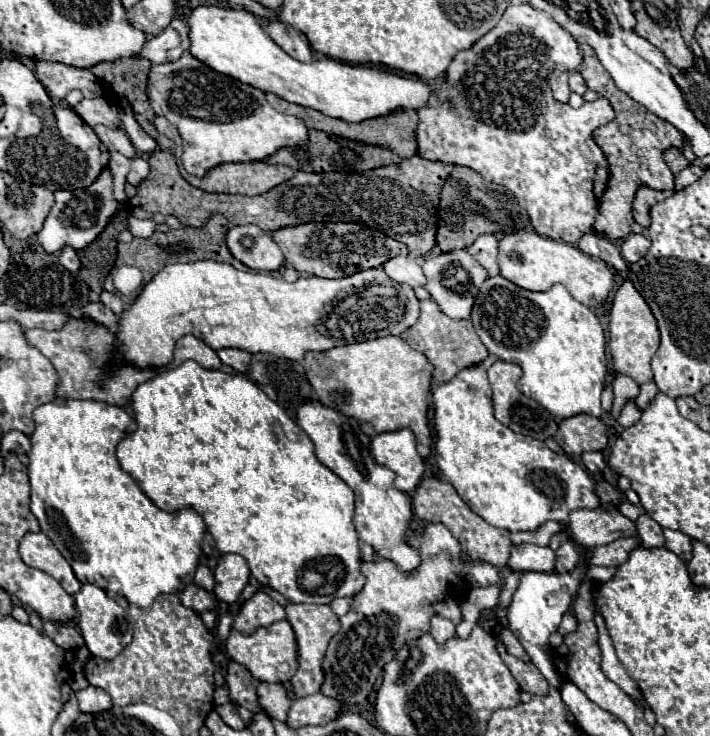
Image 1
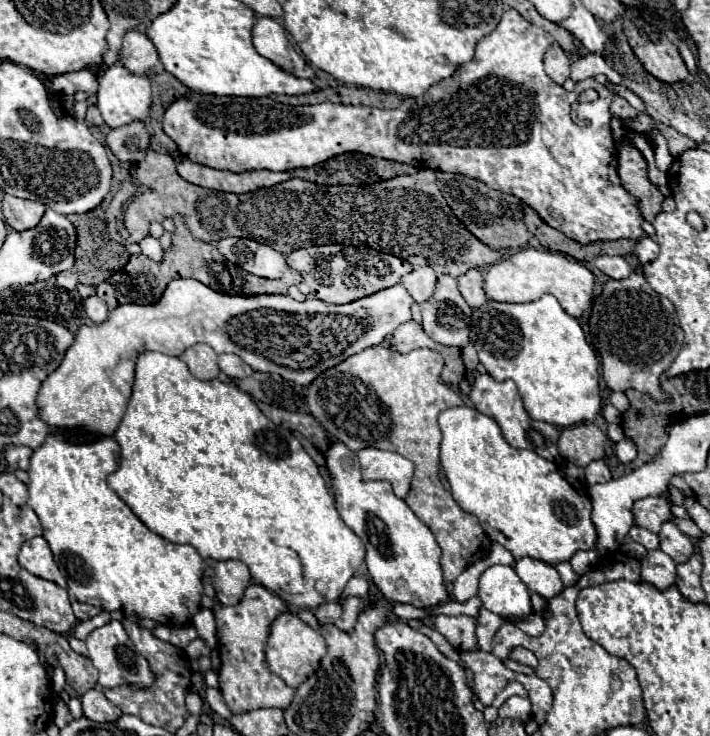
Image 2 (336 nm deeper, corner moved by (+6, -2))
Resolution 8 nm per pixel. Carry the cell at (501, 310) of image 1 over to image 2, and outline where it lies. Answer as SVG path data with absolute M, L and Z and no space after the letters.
M553 295L519 305L487 301L471 315L471 343L495 381L515 381L533 419L571 427L601 411L597 355L587 345L579 321L567 315Z

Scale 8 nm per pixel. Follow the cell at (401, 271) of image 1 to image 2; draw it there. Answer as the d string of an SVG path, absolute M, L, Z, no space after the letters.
M429 265L415 267L409 275L403 277L403 287L411 293L411 297L417 303L429 301L429 297L435 291L435 285L437 285L437 275Z

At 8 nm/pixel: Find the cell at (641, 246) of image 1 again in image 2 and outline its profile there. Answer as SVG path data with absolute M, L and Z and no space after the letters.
M643 237L637 241L637 247L635 247L635 255L639 257L641 263L649 263L653 261L657 255L659 255L659 245L651 239L651 237Z

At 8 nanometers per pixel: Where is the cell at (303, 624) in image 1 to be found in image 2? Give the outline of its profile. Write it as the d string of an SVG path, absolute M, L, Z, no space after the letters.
M333 601L333 603L321 605L321 607L315 611L315 617L319 619L321 625L327 625L327 623L335 623L335 621L341 617L341 611L343 611L343 605L341 605L339 601Z

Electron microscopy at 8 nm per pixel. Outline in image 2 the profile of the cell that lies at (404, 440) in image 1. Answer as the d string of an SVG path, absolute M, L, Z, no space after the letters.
M367 447L357 451L359 463L361 463L361 477L363 481L387 481L393 485L393 491L397 497L405 499L409 489L411 489L411 479L413 479L413 463L409 459L405 459L399 453L391 453L391 451L381 451L375 447Z

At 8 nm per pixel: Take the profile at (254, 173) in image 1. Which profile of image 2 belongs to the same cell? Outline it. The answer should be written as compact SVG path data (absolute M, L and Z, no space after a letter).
M179 155L175 159L179 175L199 187L215 189L215 191L229 191L229 193L249 193L261 187L273 187L277 183L283 183L291 179L293 175L287 173L275 173L275 171L245 171L245 173L231 173L231 171L219 171L211 169L199 163L189 161L185 155Z

